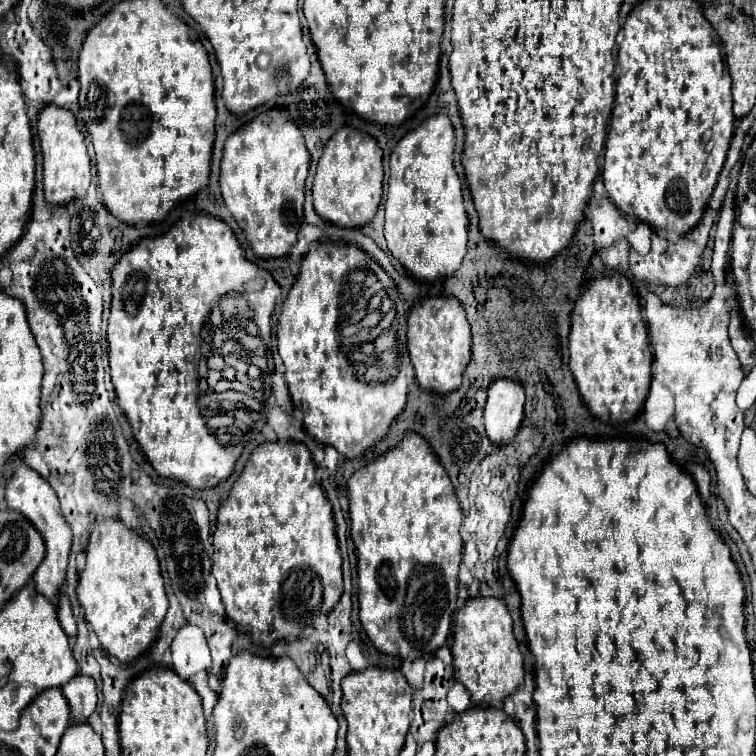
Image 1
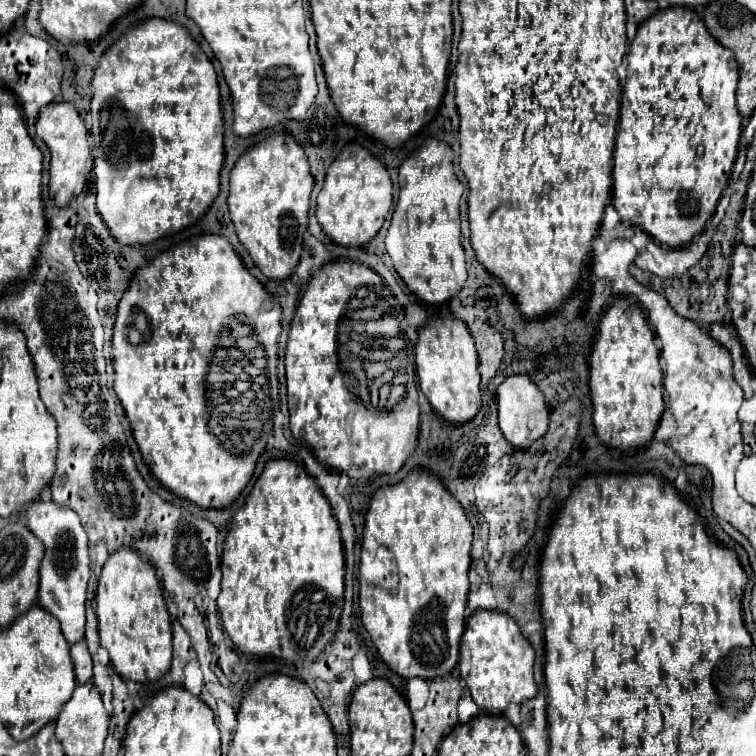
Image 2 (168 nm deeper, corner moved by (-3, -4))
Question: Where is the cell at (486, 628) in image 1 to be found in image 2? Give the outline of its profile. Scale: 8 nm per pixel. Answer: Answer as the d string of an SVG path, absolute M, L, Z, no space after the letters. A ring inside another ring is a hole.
M478 609L466 621L466 631L460 641L460 677L472 693L480 709L504 711L508 703L520 705L536 695L534 685L534 649L522 637L516 621L502 611Z

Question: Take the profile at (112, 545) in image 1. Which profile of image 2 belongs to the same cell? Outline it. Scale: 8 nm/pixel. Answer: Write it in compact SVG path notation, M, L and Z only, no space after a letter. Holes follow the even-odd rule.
M130 547L114 551L102 567L94 603L100 643L108 649L116 673L130 681L148 683L156 681L170 669L172 625L152 563L142 559L142 555Z

